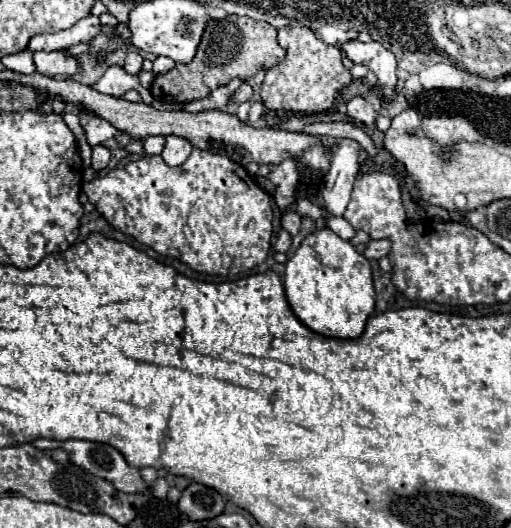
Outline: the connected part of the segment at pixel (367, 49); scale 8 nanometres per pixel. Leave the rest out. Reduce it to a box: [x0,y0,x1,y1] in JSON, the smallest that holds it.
[342,40,396,100]

